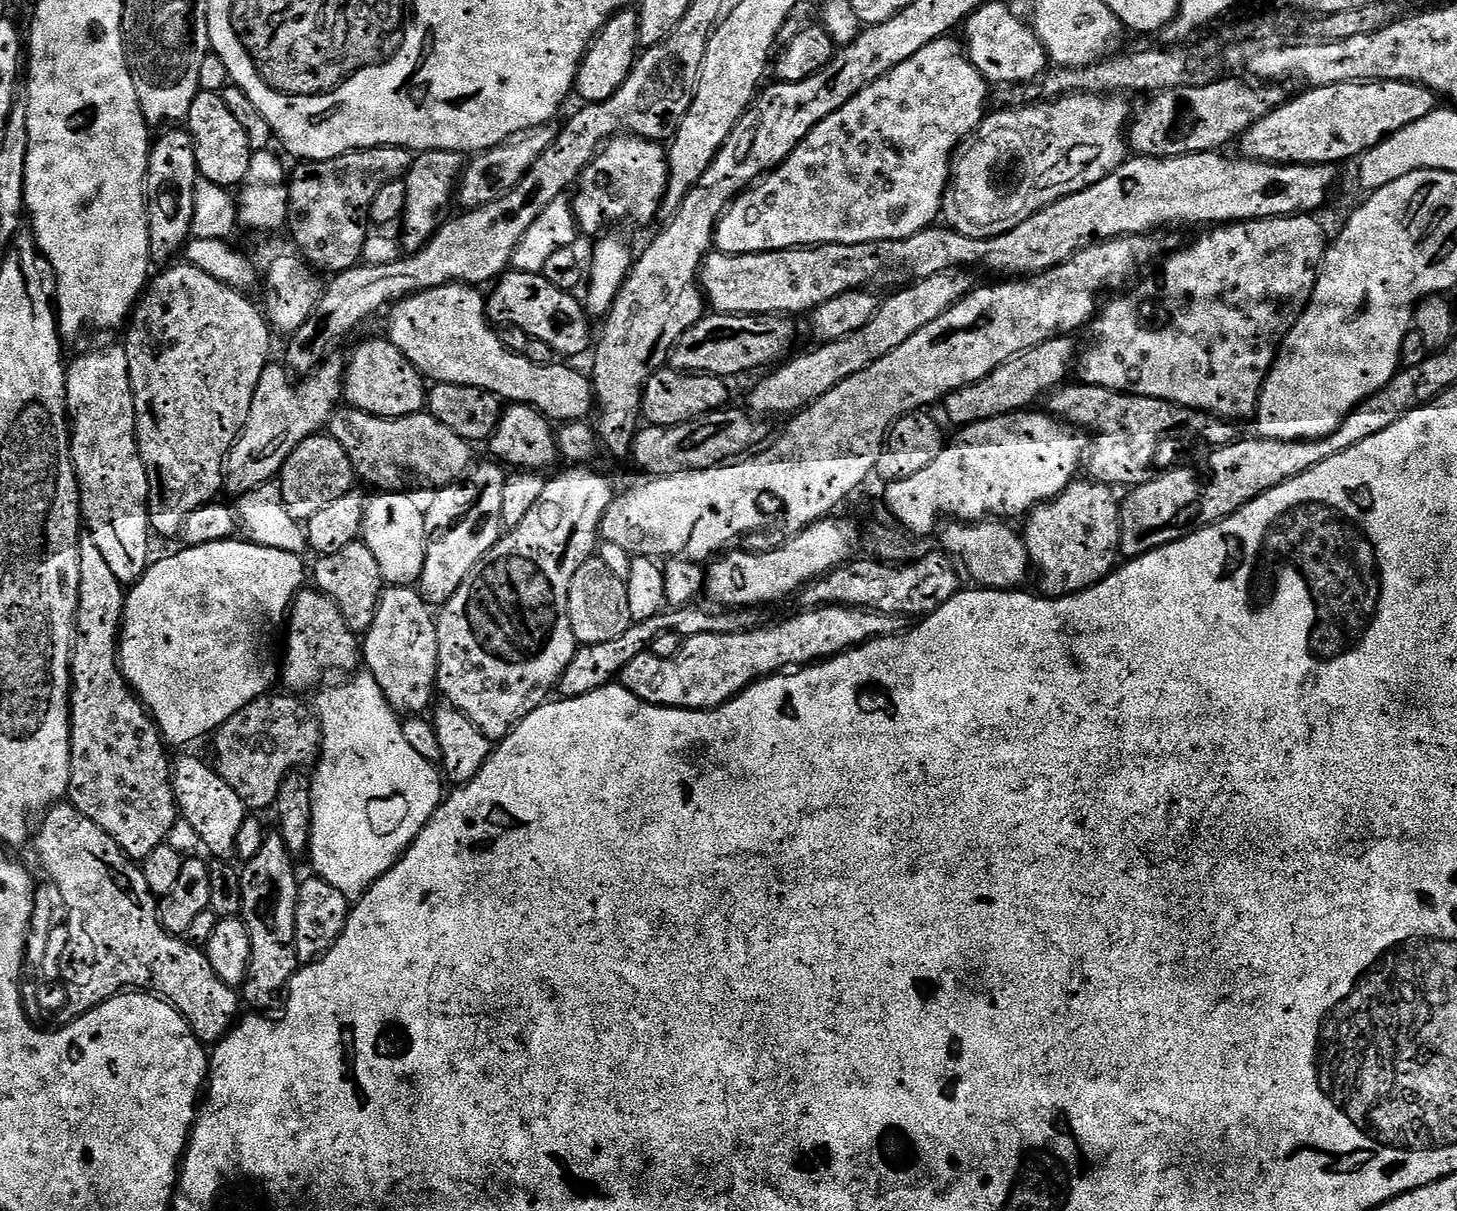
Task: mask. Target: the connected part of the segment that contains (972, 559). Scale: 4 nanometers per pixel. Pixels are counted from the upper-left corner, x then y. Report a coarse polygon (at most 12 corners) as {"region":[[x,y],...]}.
{"region":[[952,522],[943,551],[984,590],[1016,590],[1028,548],[1011,523]]}

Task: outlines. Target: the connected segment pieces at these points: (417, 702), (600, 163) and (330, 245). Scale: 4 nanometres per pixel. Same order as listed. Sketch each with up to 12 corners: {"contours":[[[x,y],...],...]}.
{"contours":[[[388,586],[362,664],[400,714],[438,692],[433,609]],[[621,134],[575,185],[577,229],[657,219],[668,148]],[[406,148],[300,162],[287,231],[321,273],[361,263],[374,194]]]}

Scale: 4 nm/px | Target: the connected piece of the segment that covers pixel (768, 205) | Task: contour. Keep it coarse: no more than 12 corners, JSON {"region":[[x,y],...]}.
{"region":[[941,38],[716,223],[727,256],[937,223],[990,85]]}

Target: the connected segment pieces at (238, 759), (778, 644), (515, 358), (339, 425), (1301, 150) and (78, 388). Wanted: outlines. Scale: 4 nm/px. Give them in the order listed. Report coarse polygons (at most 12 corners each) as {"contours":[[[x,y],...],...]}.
{"contours":[[[299,695],[242,706],[214,733],[214,767],[245,808],[317,763]],[[840,604],[643,652],[618,683],[659,708],[719,708],[765,676],[895,636]],[[467,284],[391,309],[392,344],[429,381],[478,386],[552,422],[592,381],[501,342]],[[344,406],[330,435],[376,490],[417,472],[461,479],[473,445],[427,411],[387,420]],[[1405,80],[1309,87],[1239,137],[1264,164],[1355,161],[1437,111]],[[128,351],[66,368],[80,514],[114,578],[154,533]]]}

